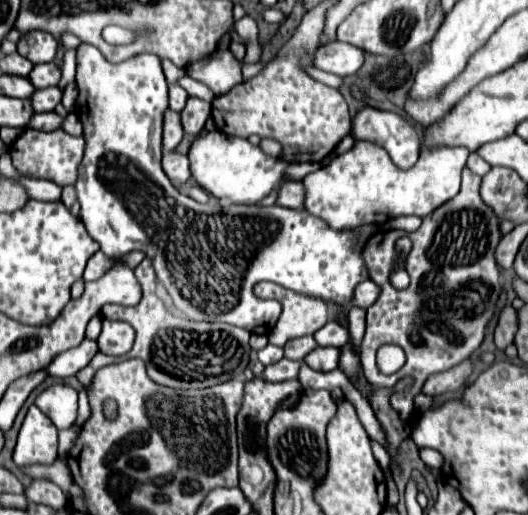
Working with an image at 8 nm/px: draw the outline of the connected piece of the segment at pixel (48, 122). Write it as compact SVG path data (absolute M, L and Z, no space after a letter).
M45 112L45 114L33 114L33 118L29 120L27 128L37 128L37 130L45 130L45 132L51 132L51 130L57 130L61 126L63 118L57 116L55 112Z

